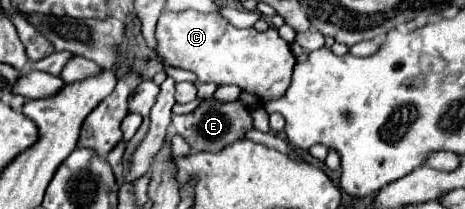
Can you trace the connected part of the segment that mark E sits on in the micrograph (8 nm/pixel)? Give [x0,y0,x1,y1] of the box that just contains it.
[172,99,252,151]

